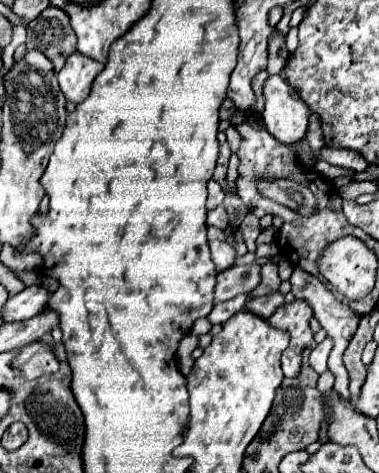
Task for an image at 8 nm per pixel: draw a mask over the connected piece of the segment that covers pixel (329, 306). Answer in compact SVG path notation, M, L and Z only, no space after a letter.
M299 267L293 269L293 275L291 275L289 281L291 281L291 291L293 291L293 295L295 295L297 299L303 299L303 301L309 303L309 307L313 309L313 313L315 313L317 321L321 323L321 327L327 331L327 335L333 337L333 351L331 351L331 355L329 355L329 371L335 375L335 387L333 387L333 389L335 389L335 393L337 393L343 401L349 401L349 375L347 375L347 369L345 369L345 365L343 365L343 351L347 349L351 337L355 335L355 331L357 331L357 327L359 327L361 315L355 313L351 307L343 305L341 301L337 301L337 299L333 297L333 293L327 291L327 287L325 287L317 277L305 273L305 271L299 269Z

